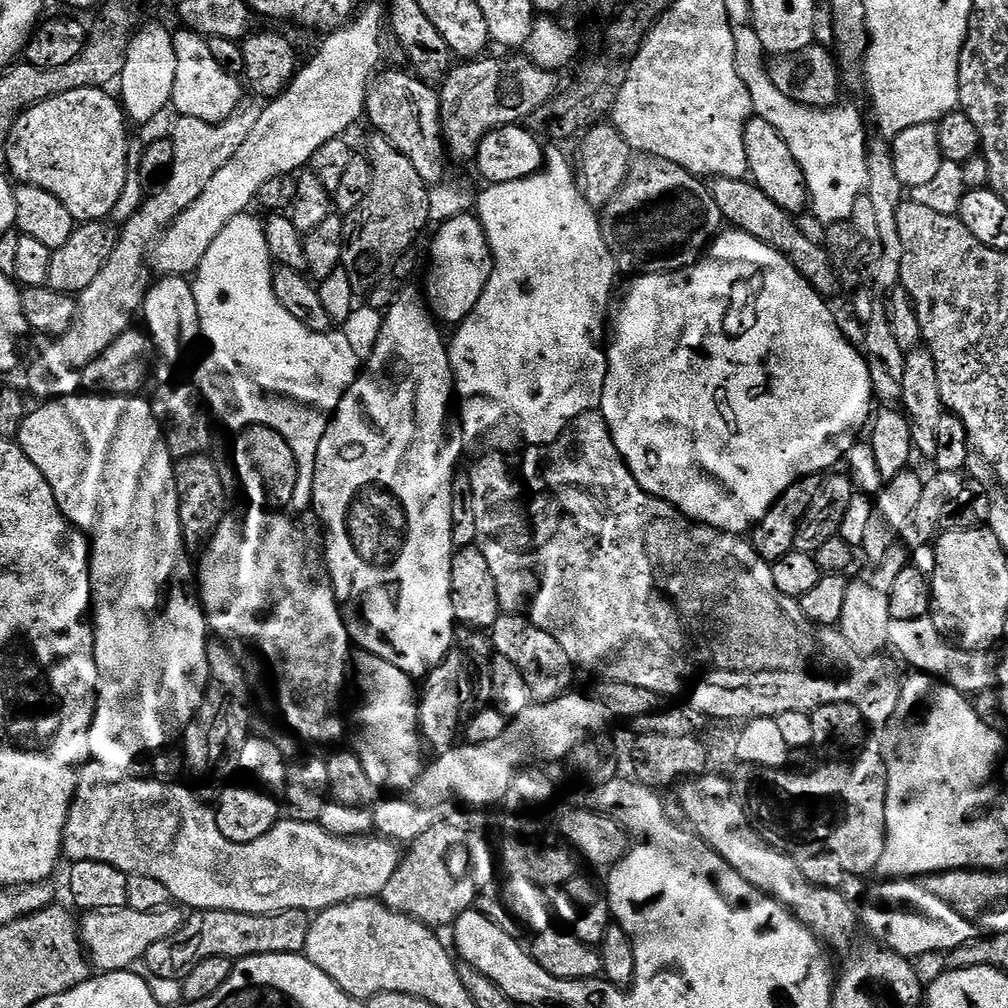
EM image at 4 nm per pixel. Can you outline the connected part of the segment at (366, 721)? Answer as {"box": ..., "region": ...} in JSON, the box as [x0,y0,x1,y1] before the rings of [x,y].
{"box":[350,650,426,790],"region":[[[363,650],[357,651],[350,660],[350,672],[356,676],[356,692],[360,701],[356,704],[356,733],[352,736],[351,747],[356,753],[358,762],[362,762],[362,770],[366,770],[366,778],[370,778],[373,789],[392,788],[388,790],[408,790],[419,780],[426,767],[424,752],[426,745],[420,734],[420,702],[418,688],[413,677],[406,675],[394,662],[386,662],[386,658],[378,658]]]}

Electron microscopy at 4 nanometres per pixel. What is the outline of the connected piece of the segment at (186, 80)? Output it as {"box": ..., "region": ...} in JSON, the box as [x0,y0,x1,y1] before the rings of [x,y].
{"box":[171,30,246,124],"region":[[[191,30],[180,31],[184,32],[177,31],[174,35],[174,54],[178,58],[178,70],[174,70],[171,107],[176,108],[175,115],[202,118],[202,122],[211,124],[230,118],[245,99],[243,96],[246,88],[241,77],[226,74],[226,70],[222,70],[222,66],[214,62],[214,54],[210,54],[210,46],[205,37]]]}

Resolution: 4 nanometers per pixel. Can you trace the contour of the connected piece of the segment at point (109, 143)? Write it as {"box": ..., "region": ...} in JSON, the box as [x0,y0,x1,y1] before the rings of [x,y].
{"box":[6,88,129,222],"region":[[[83,88],[58,94],[27,108],[10,130],[6,146],[6,168],[11,179],[20,184],[33,184],[54,194],[54,198],[58,198],[62,206],[70,210],[77,222],[107,221],[113,215],[126,186],[129,125],[126,123],[126,113],[119,99],[110,93],[111,91],[102,88]]]}

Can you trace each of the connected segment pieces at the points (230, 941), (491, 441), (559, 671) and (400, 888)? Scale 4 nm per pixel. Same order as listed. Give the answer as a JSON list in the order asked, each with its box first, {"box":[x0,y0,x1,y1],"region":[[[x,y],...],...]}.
[{"box":[143,910,312,982],"region":[[[226,910],[193,911],[184,925],[170,938],[154,942],[146,950],[143,963],[150,966],[153,974],[183,982],[186,974],[206,958],[221,956],[234,962],[245,960],[248,956],[262,954],[300,954],[306,946],[306,934],[310,934],[312,921],[309,913],[302,910],[286,910],[270,914],[242,914]]]},{"box":[448,147,618,450],"region":[[[545,147],[544,167],[539,168],[534,174],[518,182],[488,184],[485,192],[481,196],[479,194],[474,204],[475,215],[479,217],[484,227],[485,238],[492,251],[492,273],[489,281],[486,282],[486,288],[482,290],[481,297],[477,300],[477,305],[470,310],[463,321],[455,325],[456,341],[448,344],[448,357],[452,367],[454,392],[458,397],[460,432],[464,435],[465,445],[477,444],[478,447],[484,448],[480,450],[516,450],[523,444],[528,446],[553,444],[557,438],[567,432],[568,425],[573,424],[582,414],[597,411],[602,402],[602,390],[606,386],[606,370],[608,369],[606,351],[606,321],[610,316],[608,295],[611,294],[612,287],[616,284],[618,269],[604,241],[597,209],[592,208],[586,202],[578,183],[577,173],[574,171],[573,161],[571,164],[567,154],[560,148],[563,147]]]},{"box":[490,615,574,701],"region":[[[500,615],[498,622],[494,622],[494,626],[490,629],[490,644],[495,655],[510,658],[510,662],[518,666],[518,670],[526,678],[526,686],[530,686],[533,701],[557,700],[573,687],[574,665],[566,650],[558,646],[558,638],[534,626],[534,622],[530,622],[524,616]]]},{"box":[380,810,498,930],"region":[[[457,810],[445,820],[439,820],[426,834],[422,834],[417,840],[407,845],[408,853],[403,853],[398,867],[394,870],[394,878],[386,882],[386,886],[380,892],[381,900],[387,908],[395,912],[406,914],[418,922],[427,924],[433,930],[447,929],[455,925],[457,918],[463,912],[469,911],[475,905],[479,896],[485,895],[492,884],[492,879],[498,872],[498,860],[494,855],[494,844],[488,841],[488,824],[484,821],[485,813],[480,810]]]}]

